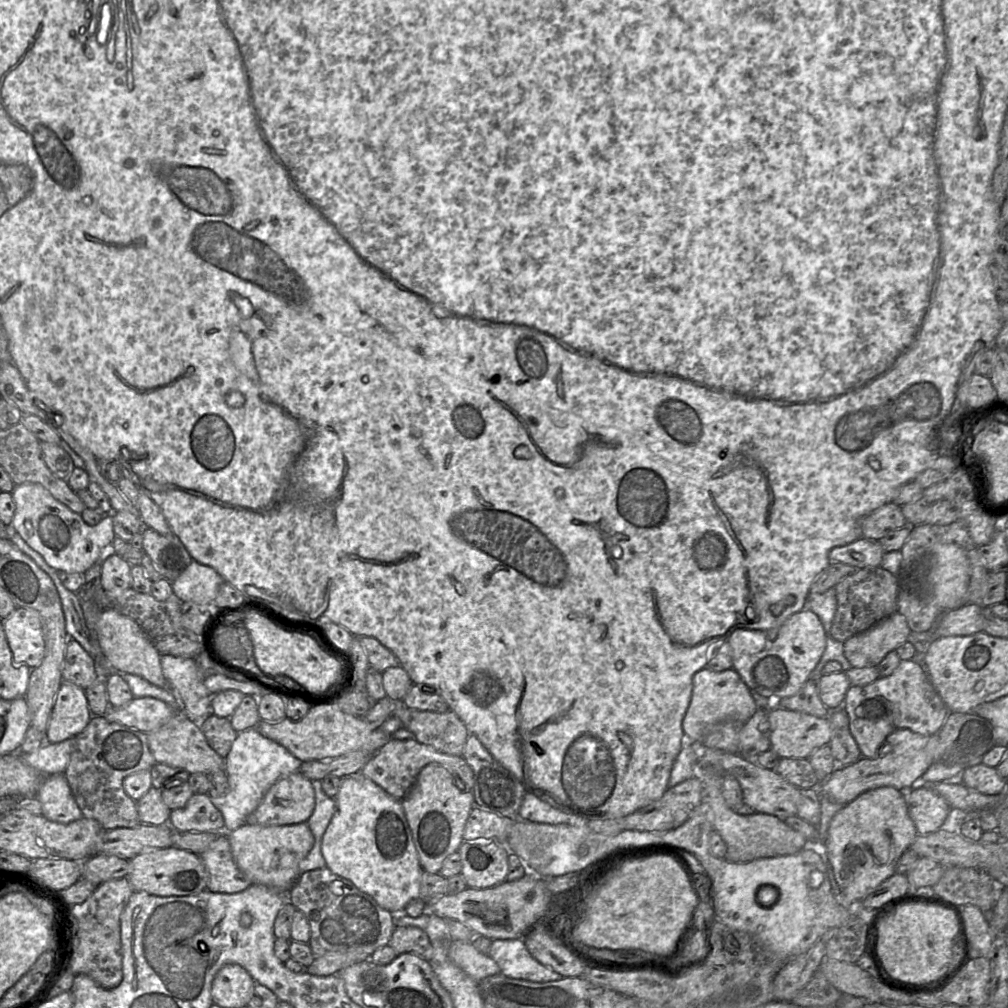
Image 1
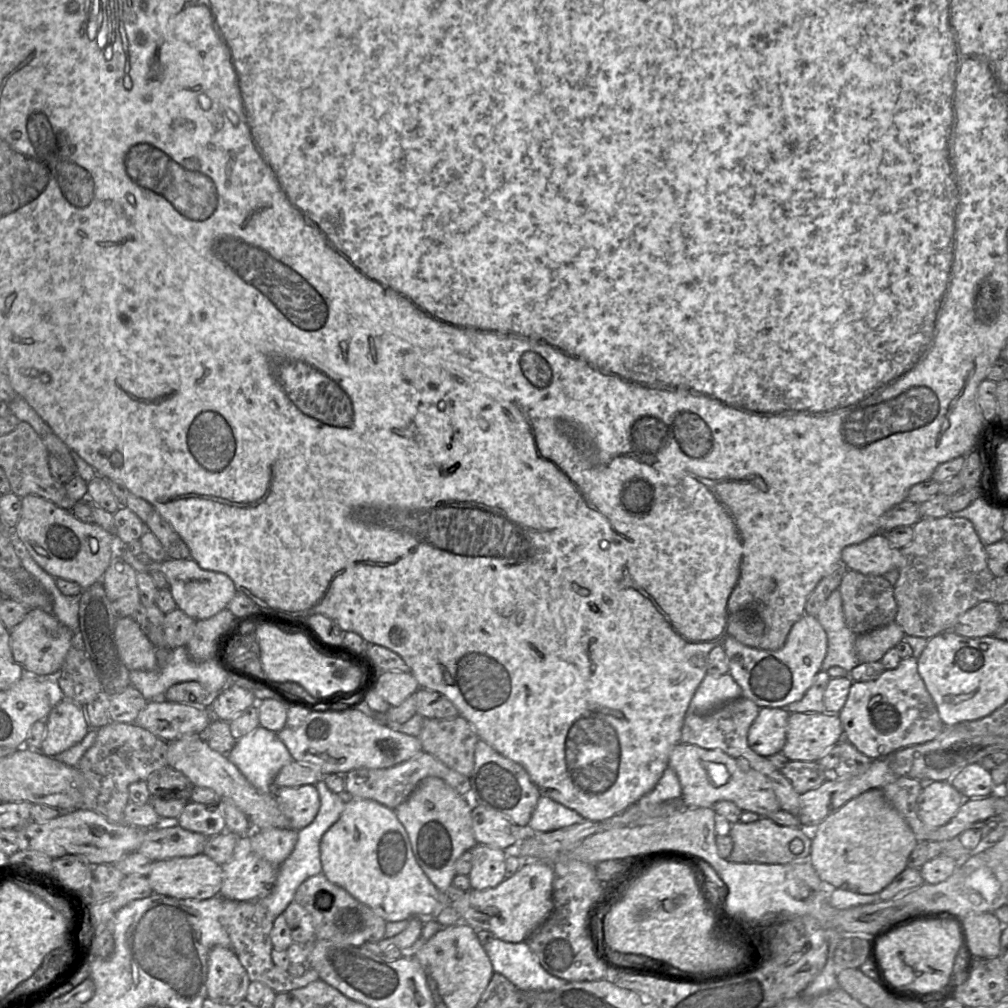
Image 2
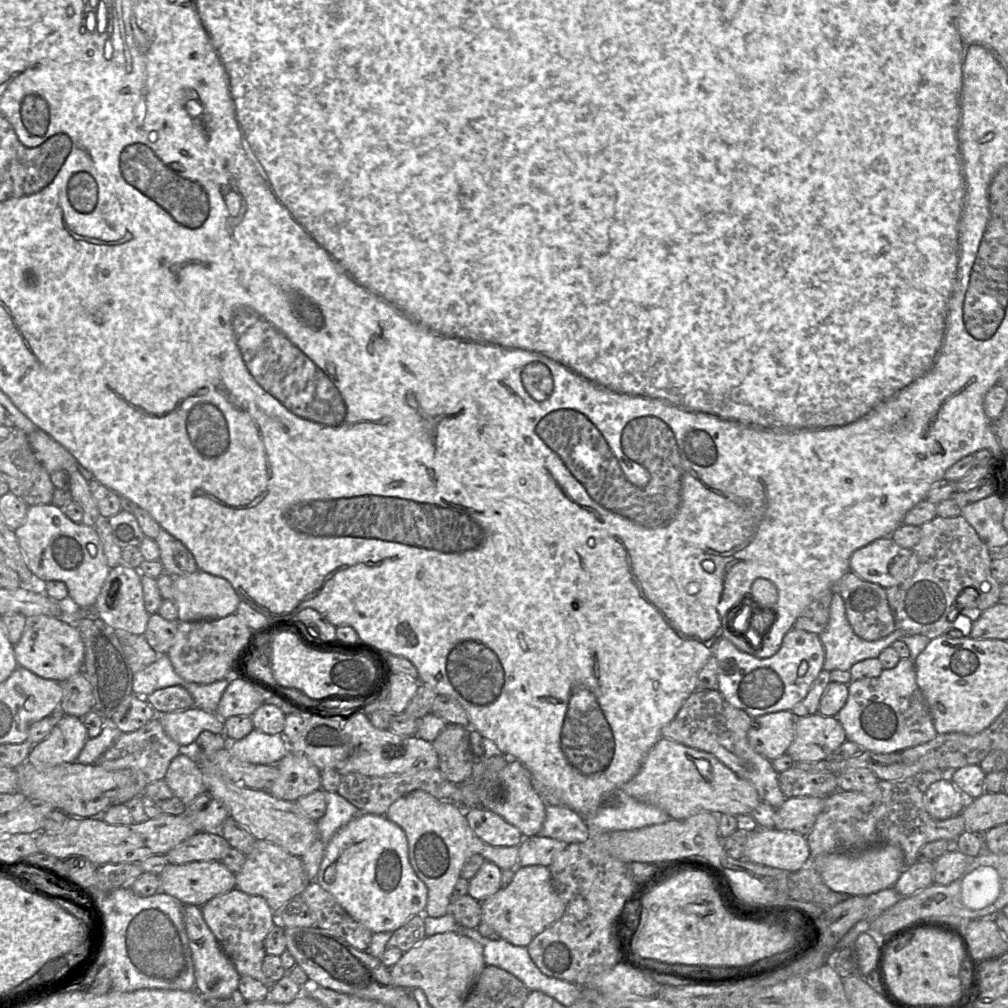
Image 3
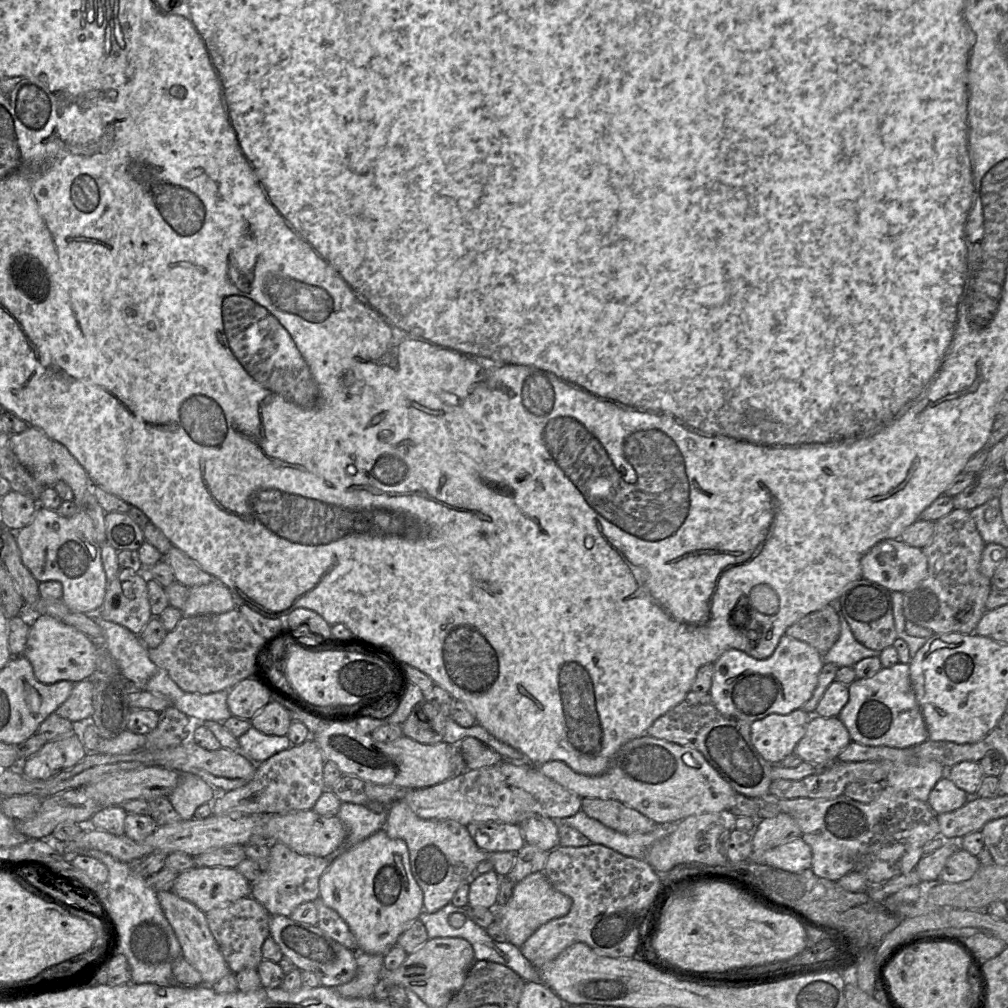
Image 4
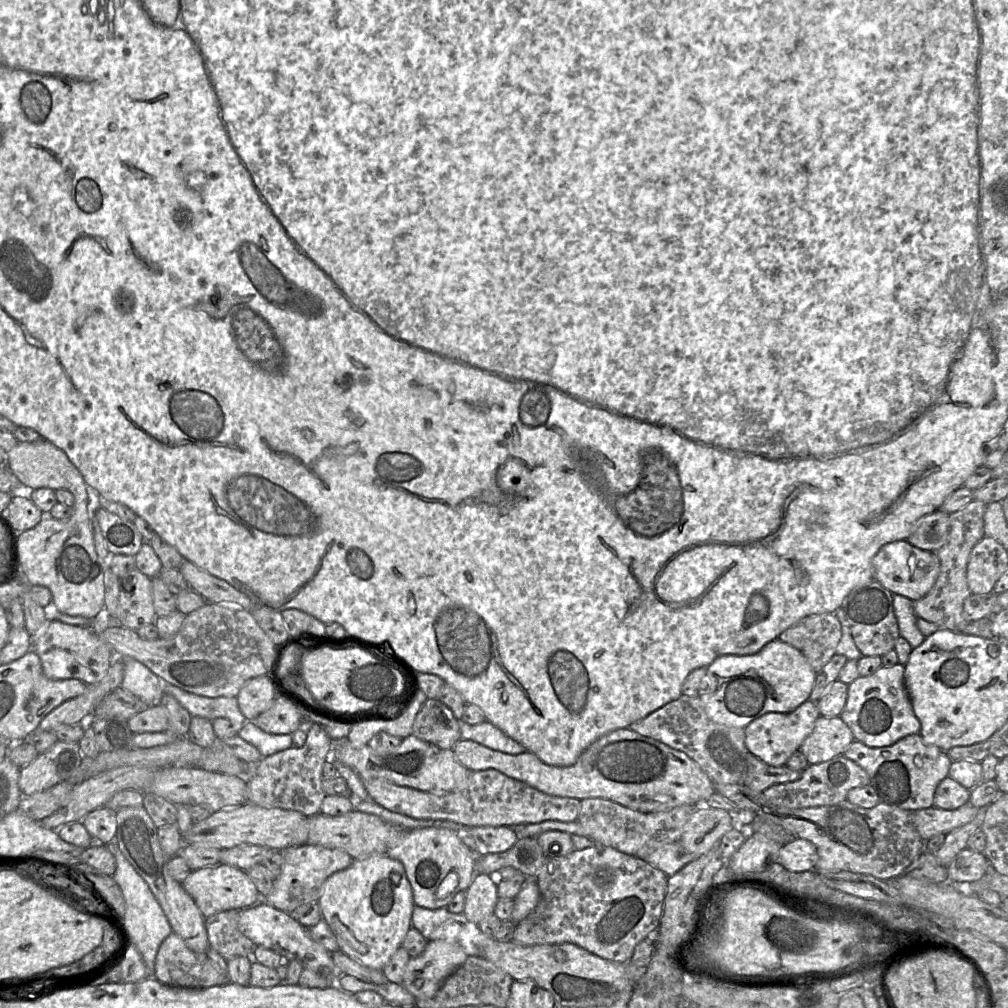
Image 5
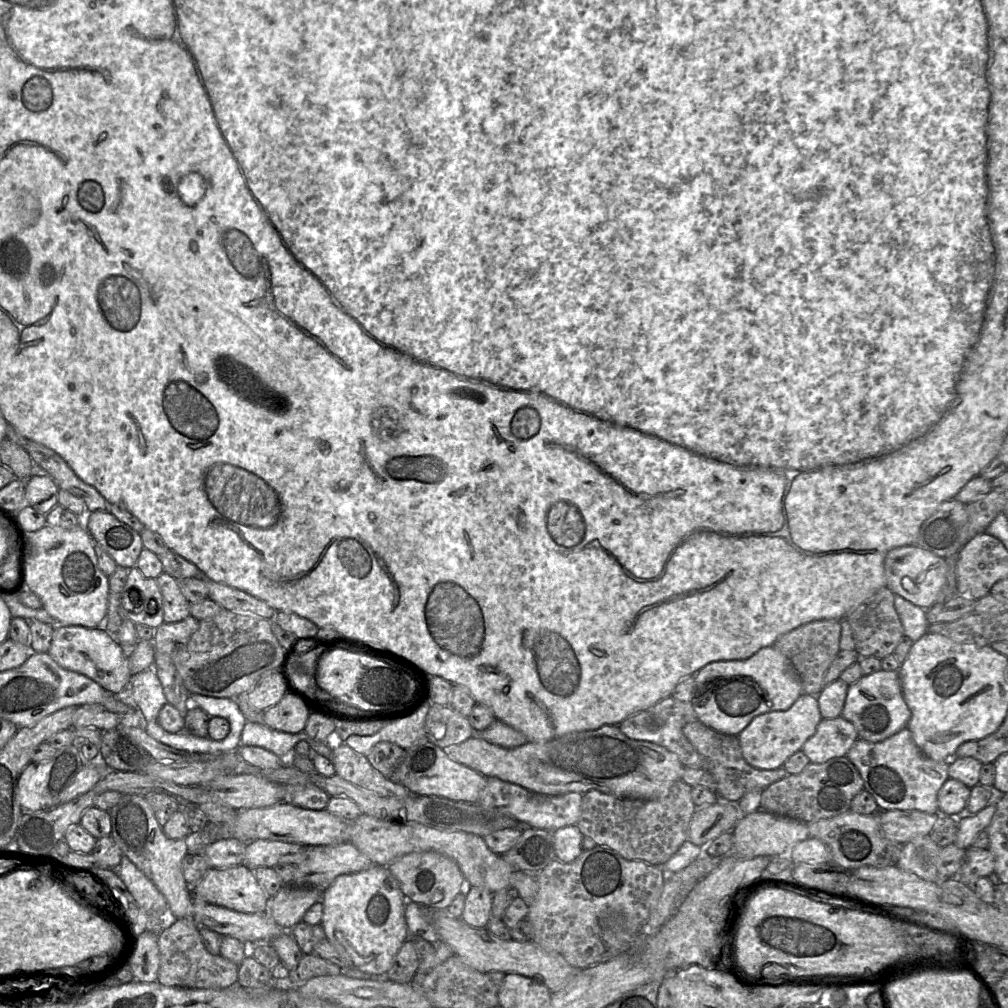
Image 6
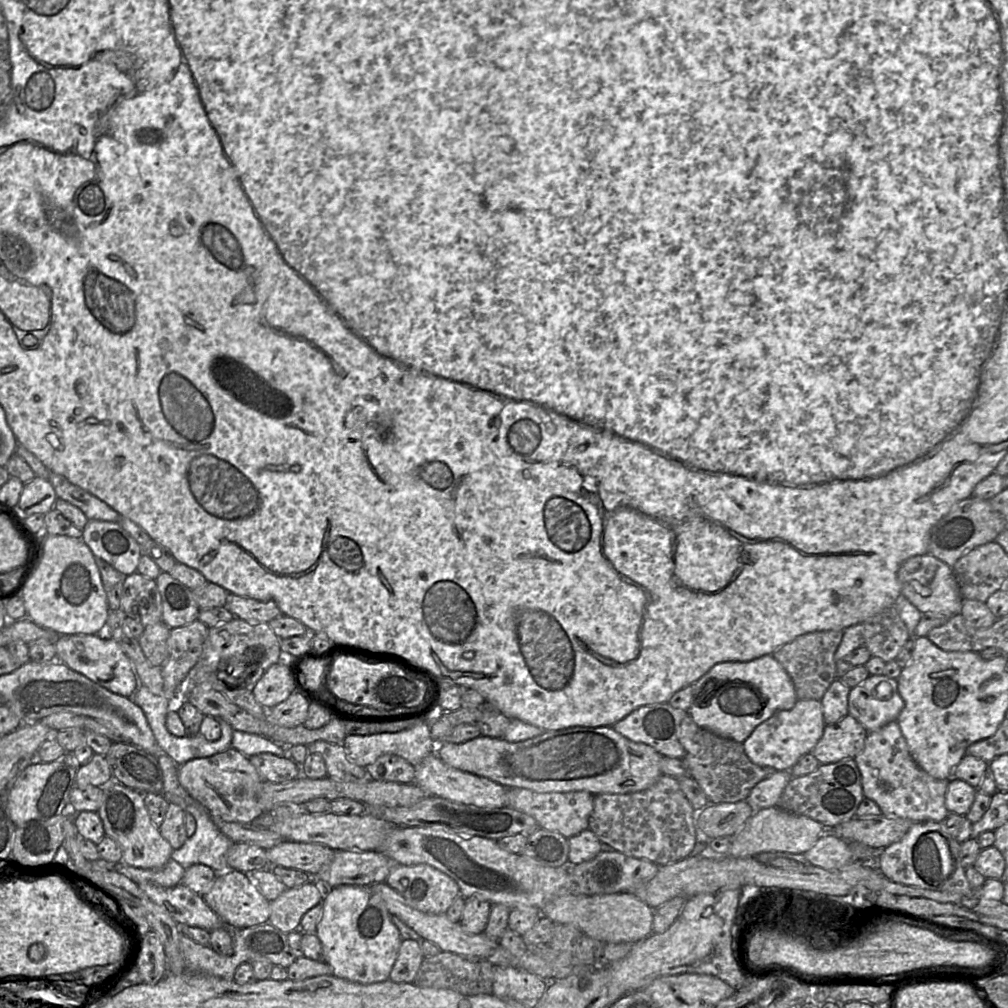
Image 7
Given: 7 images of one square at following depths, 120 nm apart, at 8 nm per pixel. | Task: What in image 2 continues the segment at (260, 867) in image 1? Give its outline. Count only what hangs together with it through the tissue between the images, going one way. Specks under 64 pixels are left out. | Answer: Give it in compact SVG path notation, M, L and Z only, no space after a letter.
M266 828L253 830L249 835L252 850L277 867L289 857L298 840L294 829Z

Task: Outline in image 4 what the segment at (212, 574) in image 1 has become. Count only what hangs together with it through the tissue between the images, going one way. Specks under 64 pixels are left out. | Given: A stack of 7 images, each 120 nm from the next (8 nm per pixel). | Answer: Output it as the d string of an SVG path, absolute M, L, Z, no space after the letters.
M221 581L189 588L187 601L181 610L183 617L205 614L222 614L235 609L228 587Z

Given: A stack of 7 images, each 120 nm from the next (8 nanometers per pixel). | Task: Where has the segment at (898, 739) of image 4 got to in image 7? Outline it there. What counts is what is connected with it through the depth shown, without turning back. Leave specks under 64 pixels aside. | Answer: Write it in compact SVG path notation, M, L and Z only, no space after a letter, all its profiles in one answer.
M884 674L869 675L849 692L848 714L868 732L896 721L903 708L897 679Z

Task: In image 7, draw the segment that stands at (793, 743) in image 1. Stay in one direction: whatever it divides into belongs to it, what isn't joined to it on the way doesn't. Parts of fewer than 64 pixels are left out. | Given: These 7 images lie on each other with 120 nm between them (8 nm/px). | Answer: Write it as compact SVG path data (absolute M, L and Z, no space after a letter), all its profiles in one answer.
M846 715L833 724L826 724L824 733L812 749L820 764L856 757L865 746L868 731L853 716Z

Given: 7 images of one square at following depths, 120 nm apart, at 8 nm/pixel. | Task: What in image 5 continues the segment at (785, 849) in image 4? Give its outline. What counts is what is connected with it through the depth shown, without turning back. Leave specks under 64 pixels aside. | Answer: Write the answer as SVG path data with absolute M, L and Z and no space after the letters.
M792 838L782 845L778 854L778 863L792 872L815 870L817 862L816 846L802 838Z

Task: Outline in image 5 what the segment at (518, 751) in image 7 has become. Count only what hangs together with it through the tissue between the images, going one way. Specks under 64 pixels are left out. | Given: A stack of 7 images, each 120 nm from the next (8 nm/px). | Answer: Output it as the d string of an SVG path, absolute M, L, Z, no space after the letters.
M630 728L614 730L592 743L575 764L558 767L544 763L532 752L518 755L460 739L453 747L457 760L469 771L495 769L506 776L557 797L604 798L642 813L665 812L683 805L703 805L715 785L687 754Z

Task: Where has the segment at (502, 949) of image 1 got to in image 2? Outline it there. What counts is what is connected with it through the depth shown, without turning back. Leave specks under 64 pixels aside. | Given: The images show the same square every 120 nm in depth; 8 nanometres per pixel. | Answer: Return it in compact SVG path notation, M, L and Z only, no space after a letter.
M495 938L483 944L483 949L491 962L493 971L506 977L519 990L551 991L561 988L567 982L551 975L541 966L527 941L509 943Z

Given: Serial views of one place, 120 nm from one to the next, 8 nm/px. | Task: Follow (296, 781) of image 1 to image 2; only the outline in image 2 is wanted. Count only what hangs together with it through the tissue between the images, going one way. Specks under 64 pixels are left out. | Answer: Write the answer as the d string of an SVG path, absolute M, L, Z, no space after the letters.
M315 785L275 788L274 793L292 829L299 831L315 819L320 808L320 797Z

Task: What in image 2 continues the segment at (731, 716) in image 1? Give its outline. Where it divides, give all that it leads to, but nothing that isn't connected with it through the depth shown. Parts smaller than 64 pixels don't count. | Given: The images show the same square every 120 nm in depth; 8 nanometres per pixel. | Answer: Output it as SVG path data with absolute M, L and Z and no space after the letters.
M729 673L721 676L706 674L696 689L686 714L707 713L740 697L742 690Z

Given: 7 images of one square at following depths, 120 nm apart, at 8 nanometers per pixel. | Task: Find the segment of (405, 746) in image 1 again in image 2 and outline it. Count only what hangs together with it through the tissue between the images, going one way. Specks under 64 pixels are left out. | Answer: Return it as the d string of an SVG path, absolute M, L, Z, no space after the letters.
M421 751L407 761L388 768L359 768L344 775L345 793L348 797L376 801L392 810L404 802L426 777L445 781L458 794L470 798L470 778L450 769L433 755Z

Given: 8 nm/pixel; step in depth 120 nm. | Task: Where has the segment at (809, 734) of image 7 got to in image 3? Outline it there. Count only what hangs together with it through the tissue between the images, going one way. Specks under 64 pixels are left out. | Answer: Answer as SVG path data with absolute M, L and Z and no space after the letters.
M778 711L753 718L747 738L755 751L772 761L784 754L794 739L796 717L792 711Z

